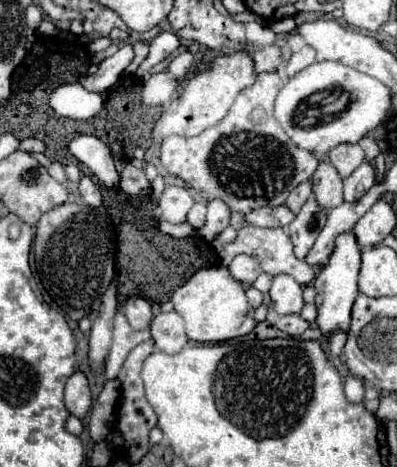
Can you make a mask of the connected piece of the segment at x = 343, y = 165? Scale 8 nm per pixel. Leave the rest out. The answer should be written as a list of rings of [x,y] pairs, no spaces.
[[[337,145],[335,149],[329,151],[329,161],[345,179],[365,161],[365,153],[359,145]]]

